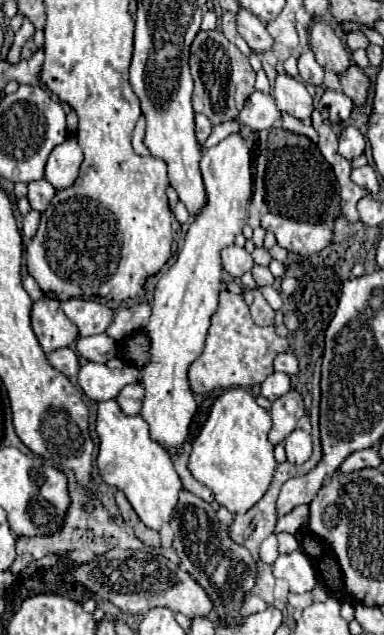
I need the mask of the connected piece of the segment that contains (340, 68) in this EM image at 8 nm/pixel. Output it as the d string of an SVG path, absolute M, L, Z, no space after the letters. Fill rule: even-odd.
M314 18L310 24L310 46L322 68L344 74L350 66L350 50L342 46L338 34L324 20Z

